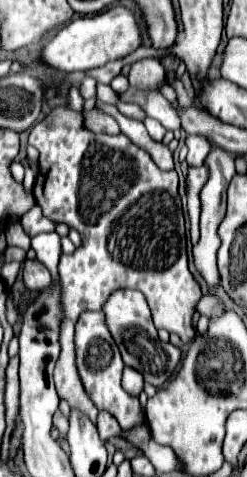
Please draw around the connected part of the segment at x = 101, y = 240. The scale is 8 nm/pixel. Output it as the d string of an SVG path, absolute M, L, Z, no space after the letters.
M65 107L51 109L51 113L37 123L29 133L29 145L39 151L39 175L33 187L37 205L41 205L43 215L55 223L67 223L71 229L81 233L83 245L73 253L65 255L59 261L59 279L61 279L61 355L57 359L53 381L57 395L69 403L71 409L85 413L93 423L97 423L97 407L85 397L81 389L81 379L75 369L75 345L73 329L75 321L83 311L101 311L105 297L113 289L137 289L145 295L153 323L157 329L167 329L177 333L183 343L189 343L195 335L191 327L191 315L195 313L195 303L201 299L201 289L187 267L185 251L185 221L181 211L181 199L177 193L177 171L161 171L151 155L137 147L127 135L105 135L85 129L83 115Z

